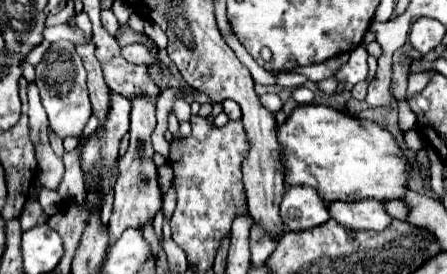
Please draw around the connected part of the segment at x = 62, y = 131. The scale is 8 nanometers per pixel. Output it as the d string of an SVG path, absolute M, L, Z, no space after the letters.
M51 42L47 52L43 54L41 62L35 66L37 70L37 88L41 92L43 108L49 116L49 126L59 138L67 136L81 136L89 116L91 116L91 102L87 94L87 72L79 54L75 52L73 42Z

